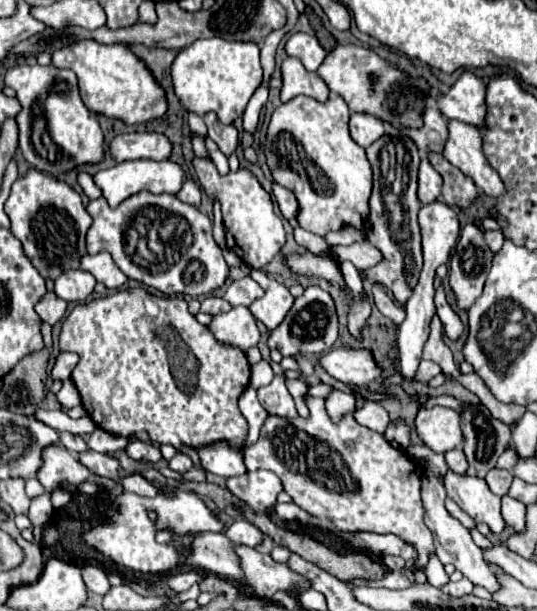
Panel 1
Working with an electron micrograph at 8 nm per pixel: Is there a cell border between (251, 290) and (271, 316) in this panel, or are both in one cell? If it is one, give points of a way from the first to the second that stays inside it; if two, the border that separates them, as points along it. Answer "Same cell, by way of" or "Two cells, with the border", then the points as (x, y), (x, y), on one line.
Two cells, with the border (249, 308), (253, 301), (260, 299), (264, 295), (264, 289), (250, 274)

